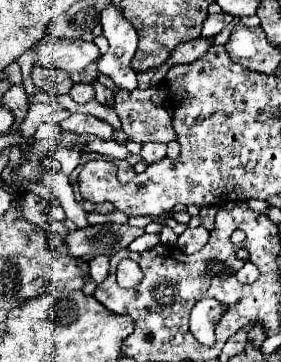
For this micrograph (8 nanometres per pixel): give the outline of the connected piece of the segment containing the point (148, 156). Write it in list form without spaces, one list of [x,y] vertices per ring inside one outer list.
[[[144,143],[140,155],[146,163],[154,163],[154,161],[166,157],[166,145],[162,145],[162,143]]]

